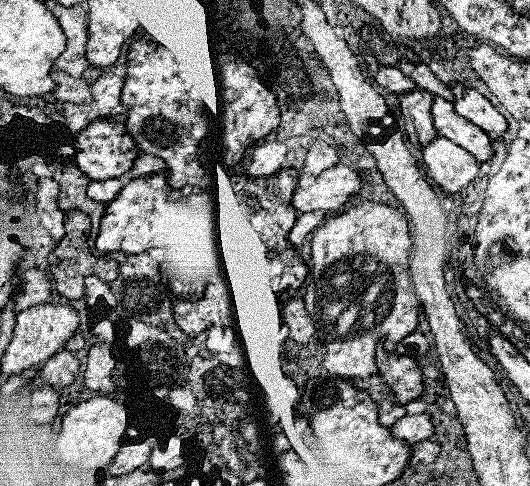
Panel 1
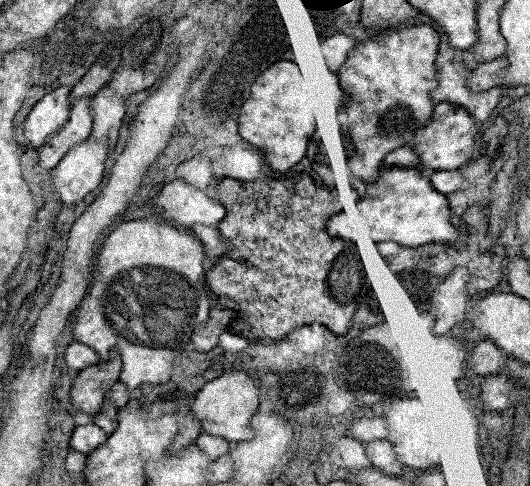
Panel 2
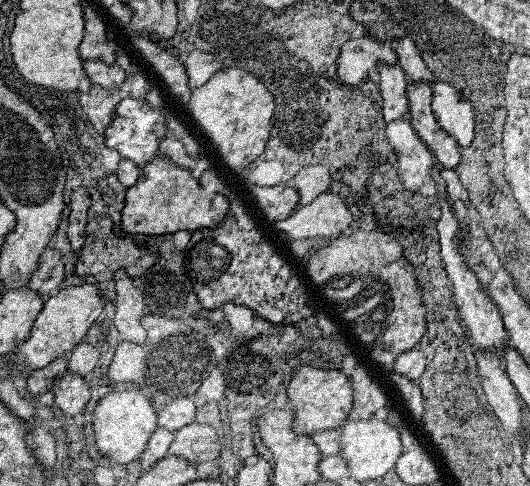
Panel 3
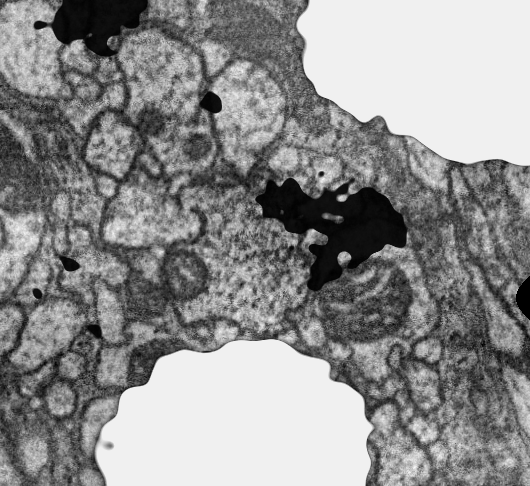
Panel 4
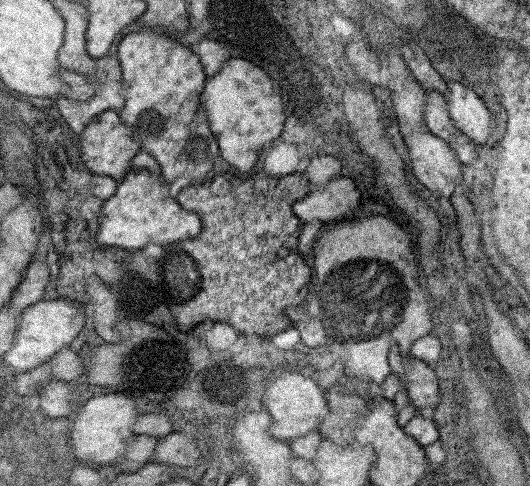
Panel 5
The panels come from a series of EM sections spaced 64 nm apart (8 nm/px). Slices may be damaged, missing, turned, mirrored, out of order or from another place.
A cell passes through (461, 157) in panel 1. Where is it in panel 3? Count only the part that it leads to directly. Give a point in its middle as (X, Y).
(416, 162)

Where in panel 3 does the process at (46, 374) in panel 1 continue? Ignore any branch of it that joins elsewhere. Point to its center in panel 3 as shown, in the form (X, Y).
(84, 360)

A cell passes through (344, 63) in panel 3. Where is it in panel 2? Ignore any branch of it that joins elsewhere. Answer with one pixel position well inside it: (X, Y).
(133, 80)

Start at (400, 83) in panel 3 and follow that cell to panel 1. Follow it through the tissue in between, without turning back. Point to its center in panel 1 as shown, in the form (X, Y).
(415, 106)

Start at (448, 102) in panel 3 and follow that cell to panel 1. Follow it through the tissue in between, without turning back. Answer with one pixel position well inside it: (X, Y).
(473, 106)

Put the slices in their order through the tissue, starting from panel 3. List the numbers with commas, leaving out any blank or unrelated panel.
3, 4, 5, 2, 1

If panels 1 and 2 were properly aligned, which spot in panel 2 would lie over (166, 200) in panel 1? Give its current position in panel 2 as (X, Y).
(383, 196)

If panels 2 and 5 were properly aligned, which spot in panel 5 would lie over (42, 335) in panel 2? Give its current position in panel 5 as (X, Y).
(459, 325)

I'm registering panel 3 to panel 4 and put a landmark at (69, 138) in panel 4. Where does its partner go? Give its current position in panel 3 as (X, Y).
(84, 127)

